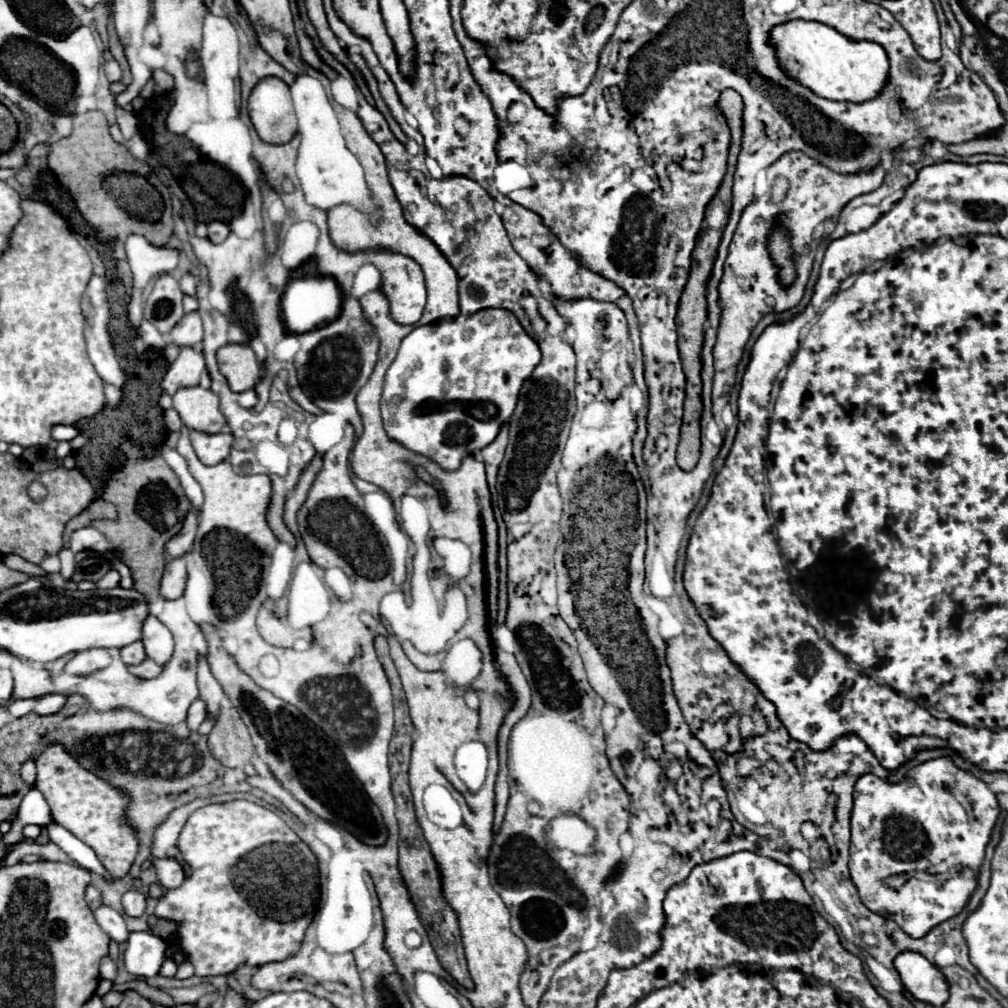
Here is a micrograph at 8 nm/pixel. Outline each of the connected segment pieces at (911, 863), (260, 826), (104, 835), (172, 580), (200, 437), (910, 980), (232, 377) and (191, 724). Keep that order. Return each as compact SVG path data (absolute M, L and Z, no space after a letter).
M937 757L937 759L929 759L917 767L911 767L907 771L907 777L899 783L887 783L871 773L861 775L855 783L853 789L853 809L851 809L851 857L849 857L849 869L851 869L851 879L857 885L859 897L861 901L873 911L873 913L881 913L881 915L889 915L907 935L911 937L923 937L927 935L935 925L955 917L957 913L961 913L961 909L965 907L967 899L971 897L973 889L977 887L977 875L979 875L979 867L983 863L985 857L985 845L989 843L991 837L991 829L997 821L999 815L999 803L995 799L995 793L989 789L987 783L983 783L981 779L977 779L975 775L971 775L969 771L959 769L951 757Z
M237 799L237 801L227 801L227 803L215 803L215 805L205 805L201 809L197 809L185 823L177 847L185 859L185 863L189 863L191 867L191 875L185 877L181 887L169 889L157 903L155 907L155 915L167 921L177 923L177 937L179 937L179 945L181 951L187 955L187 959L193 963L195 967L195 975L207 977L207 975L229 975L233 973L237 967L241 965L253 965L253 967L261 967L265 963L275 963L275 961L285 961L289 957L293 957L303 941L305 929L309 927L309 923L313 921L317 903L319 903L319 869L317 869L317 859L313 857L311 849L289 829L289 825L271 809L265 809L257 803L245 801L245 799Z
M49 745L41 753L41 757L37 759L35 787L49 803L53 821L71 831L83 843L87 843L113 877L123 877L129 871L137 855L137 837L125 821L123 811L129 805L125 793L113 789L91 771L85 771L63 745Z
M171 559L165 565L165 573L161 579L161 597L165 599L177 599L183 595L187 585L187 571L185 571L185 559Z
M199 431L189 433L191 445L203 465L217 465L227 459L233 435L231 433L217 433L217 435L207 435Z
M903 951L893 959L905 989L919 1001L943 1005L949 999L949 985L943 973L915 951Z
M231 343L217 351L219 371L225 375L229 389L235 393L253 389L259 381L263 367L247 343Z
M197 699L191 707L189 707L189 713L187 713L187 719L185 719L185 723L187 723L187 727L191 729L191 731L197 731L197 727L205 721L205 717L207 717L207 711L205 711L205 703L201 701L201 699Z

